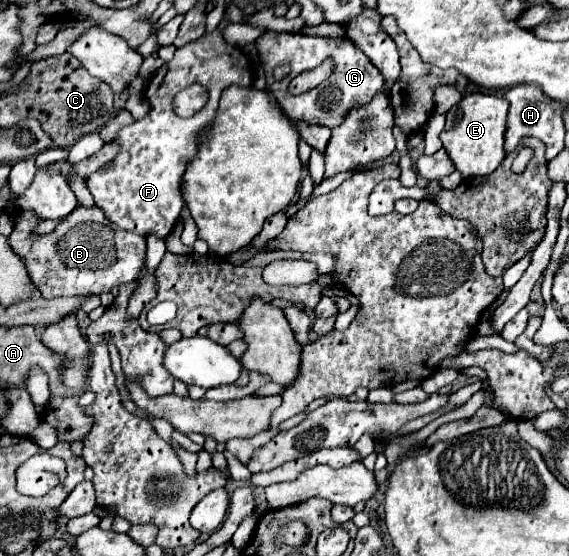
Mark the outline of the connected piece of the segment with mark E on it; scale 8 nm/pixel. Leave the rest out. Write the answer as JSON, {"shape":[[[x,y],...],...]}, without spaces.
{"shape":[[[486,93],[464,95],[448,113],[446,127],[440,135],[444,149],[454,161],[456,169],[464,177],[488,175],[504,161],[504,129],[506,129],[508,101],[504,97],[494,97]]]}

